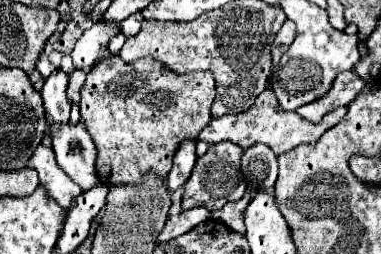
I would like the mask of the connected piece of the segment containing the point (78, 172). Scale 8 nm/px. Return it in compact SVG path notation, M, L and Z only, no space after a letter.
M82 121L76 125L56 123L56 127L50 127L48 135L58 165L68 173L68 177L72 177L74 183L78 183L84 191L100 183L94 169L96 147Z

